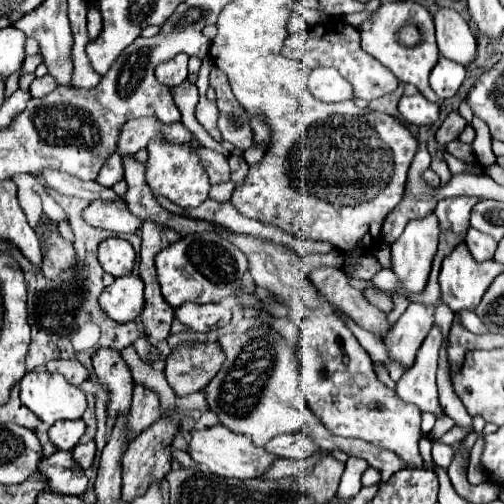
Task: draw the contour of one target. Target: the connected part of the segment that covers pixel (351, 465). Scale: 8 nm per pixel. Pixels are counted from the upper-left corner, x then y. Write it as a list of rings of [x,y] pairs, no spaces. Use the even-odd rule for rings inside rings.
[[[349,457],[347,463],[345,463],[345,473],[341,477],[341,485],[339,485],[337,495],[343,497],[343,499],[349,499],[355,493],[359,493],[359,489],[361,489],[361,475],[367,469],[369,469],[367,461],[363,461],[359,457]],[[359,463],[363,463],[363,465],[359,465]]]

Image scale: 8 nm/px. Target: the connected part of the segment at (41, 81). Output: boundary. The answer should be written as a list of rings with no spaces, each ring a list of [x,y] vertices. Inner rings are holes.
[[[45,75],[45,77],[37,77],[37,79],[31,83],[29,91],[31,91],[31,97],[45,97],[45,95],[49,95],[55,87],[57,87],[57,85],[55,85],[55,79],[53,79],[51,75]]]

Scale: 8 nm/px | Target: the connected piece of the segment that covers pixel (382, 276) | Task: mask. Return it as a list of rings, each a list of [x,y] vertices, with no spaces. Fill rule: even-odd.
[[[381,269],[379,273],[375,273],[375,277],[371,281],[381,291],[387,291],[387,289],[391,289],[391,285],[395,285],[395,275],[391,275],[391,269]]]

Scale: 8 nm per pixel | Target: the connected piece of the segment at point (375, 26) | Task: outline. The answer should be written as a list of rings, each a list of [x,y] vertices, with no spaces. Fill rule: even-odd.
[[[393,1],[393,3],[383,3],[369,19],[365,19],[361,25],[357,25],[357,31],[361,33],[361,49],[369,55],[373,55],[377,61],[381,61],[387,69],[393,71],[393,75],[403,81],[415,85],[429,101],[443,105],[443,101],[435,95],[435,91],[429,85],[429,73],[435,67],[439,59],[437,43],[435,43],[435,29],[433,29],[433,17],[431,13],[415,3],[415,1]],[[413,25],[419,29],[419,41],[413,47],[405,47],[399,39],[401,29]]]

